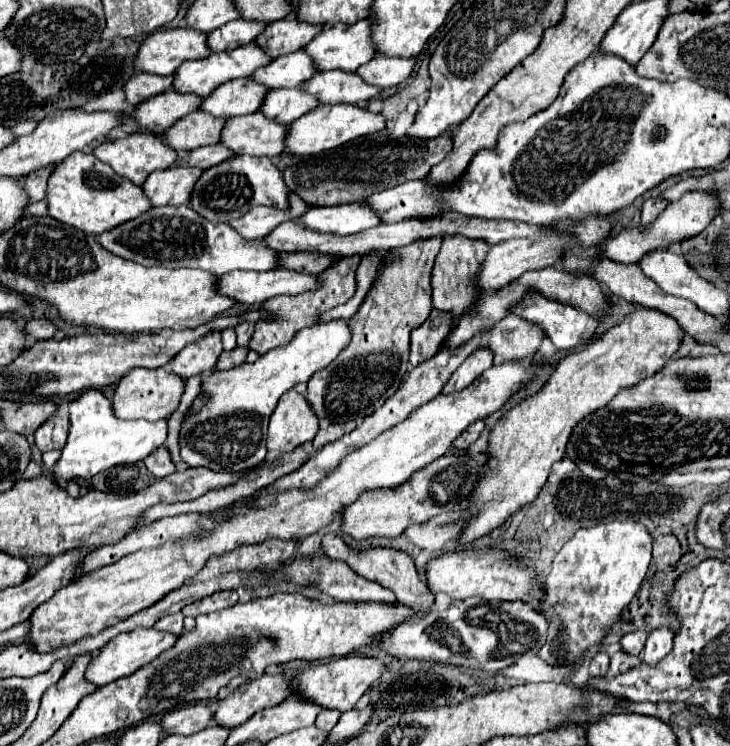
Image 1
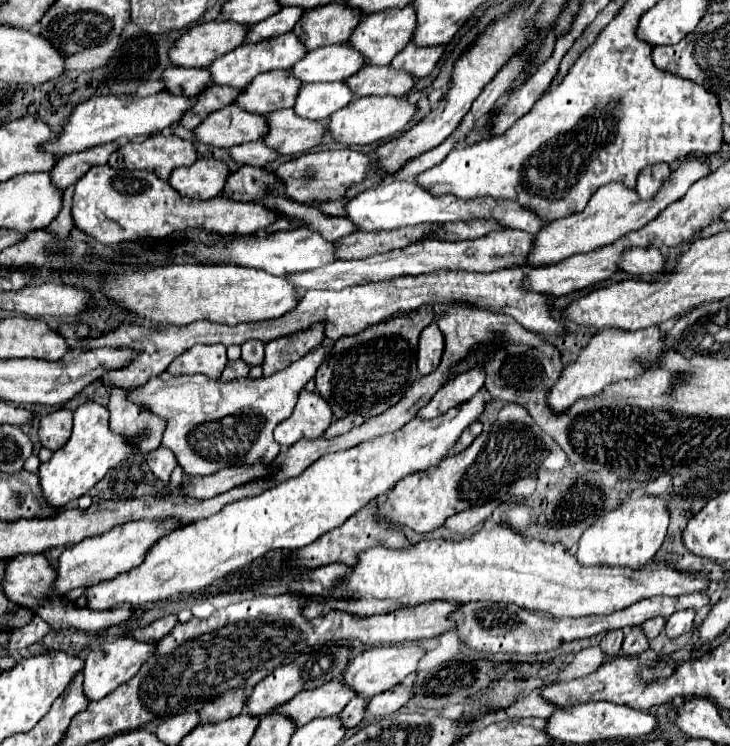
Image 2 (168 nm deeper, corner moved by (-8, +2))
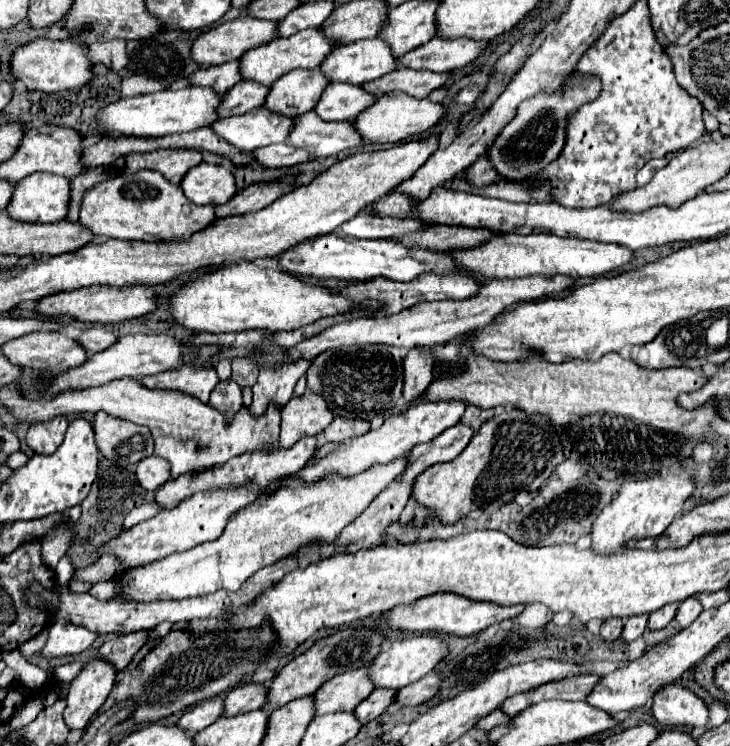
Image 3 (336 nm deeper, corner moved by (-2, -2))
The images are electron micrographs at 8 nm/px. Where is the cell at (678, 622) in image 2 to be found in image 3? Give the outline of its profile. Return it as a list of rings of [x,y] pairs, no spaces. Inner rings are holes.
[[[688,598],[688,600],[684,600],[684,602],[680,604],[678,614],[676,614],[676,620],[680,622],[682,628],[686,628],[686,626],[690,626],[690,624],[698,618],[698,614],[700,614],[702,610],[704,610],[704,608],[702,608],[700,600],[696,600],[696,598]]]

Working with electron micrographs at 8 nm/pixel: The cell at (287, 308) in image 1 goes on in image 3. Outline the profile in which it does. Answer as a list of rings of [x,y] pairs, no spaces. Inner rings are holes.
[[[298,360],[298,362],[288,362],[280,366],[278,370],[274,368],[260,368],[258,382],[254,384],[254,400],[250,406],[252,416],[262,416],[268,406],[282,408],[288,404],[288,400],[294,396],[294,386],[298,378],[308,370],[310,362],[308,360]]]

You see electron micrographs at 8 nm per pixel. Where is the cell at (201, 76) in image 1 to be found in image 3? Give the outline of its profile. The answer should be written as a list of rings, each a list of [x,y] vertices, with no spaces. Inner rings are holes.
[[[308,28],[308,30],[302,30],[302,32],[294,34],[294,36],[278,38],[278,40],[272,40],[268,44],[264,44],[264,46],[248,50],[240,58],[240,62],[242,62],[240,72],[242,72],[244,80],[256,80],[260,84],[272,86],[274,80],[278,80],[280,76],[288,74],[290,70],[318,68],[324,62],[324,58],[328,56],[328,52],[332,52],[332,48],[336,48],[336,40],[328,38],[322,28]]]

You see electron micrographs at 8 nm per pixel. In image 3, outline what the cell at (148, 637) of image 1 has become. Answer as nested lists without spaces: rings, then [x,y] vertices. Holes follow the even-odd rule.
[[[94,658],[84,666],[68,690],[64,722],[70,730],[84,730],[98,708],[106,702],[112,684],[116,678],[116,670],[112,664],[104,664],[104,660]]]

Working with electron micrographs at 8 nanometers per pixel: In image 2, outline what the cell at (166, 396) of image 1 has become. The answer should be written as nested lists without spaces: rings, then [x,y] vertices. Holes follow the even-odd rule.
[[[118,386],[112,388],[112,396],[108,402],[110,410],[110,428],[116,434],[128,436],[128,440],[138,448],[138,452],[156,450],[162,442],[162,432],[166,428],[166,420],[160,416],[152,416],[138,404],[130,404],[126,400],[126,392]]]

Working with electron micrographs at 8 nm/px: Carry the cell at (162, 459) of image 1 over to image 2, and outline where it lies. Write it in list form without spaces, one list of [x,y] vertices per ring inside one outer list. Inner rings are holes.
[[[160,446],[160,448],[152,450],[152,452],[148,452],[146,460],[148,460],[148,466],[154,472],[154,476],[158,476],[164,484],[168,484],[170,482],[170,474],[172,474],[172,470],[176,466],[174,454],[168,448]]]

